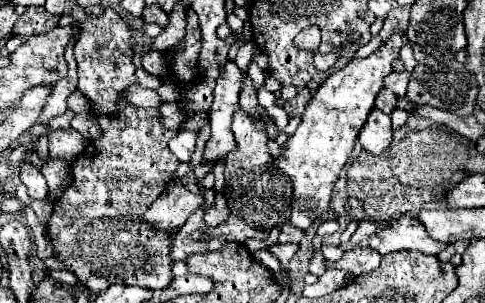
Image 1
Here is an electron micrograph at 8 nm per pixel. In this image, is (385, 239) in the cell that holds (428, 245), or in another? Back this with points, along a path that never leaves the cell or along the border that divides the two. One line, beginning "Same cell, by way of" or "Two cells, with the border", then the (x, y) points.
Same cell, by way of (407, 238)

